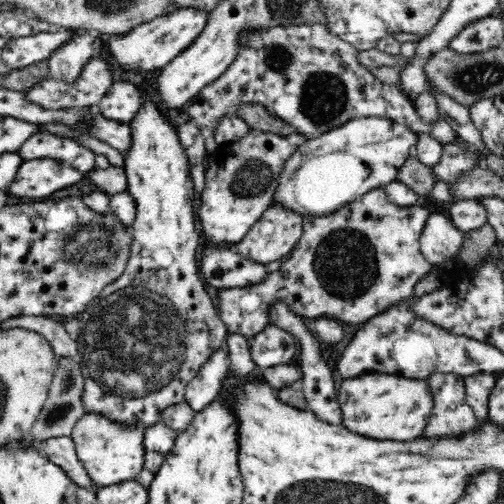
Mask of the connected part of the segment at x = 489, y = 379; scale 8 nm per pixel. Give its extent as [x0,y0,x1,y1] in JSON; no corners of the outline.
[464,372,497,420]

